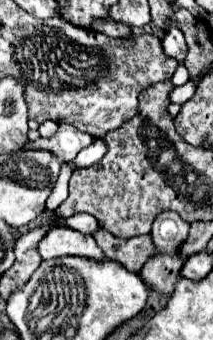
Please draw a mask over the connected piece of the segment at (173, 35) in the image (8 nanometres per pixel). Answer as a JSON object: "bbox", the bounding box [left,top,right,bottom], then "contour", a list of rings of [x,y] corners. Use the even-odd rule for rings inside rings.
{"bbox":[162,27,188,63],"contour":[[[170,27],[170,29],[168,29],[168,33],[166,33],[164,39],[162,39],[162,47],[164,47],[164,53],[166,53],[168,57],[176,59],[178,63],[184,61],[188,47],[186,47],[184,35],[182,35],[182,31],[180,31],[178,27]]]}

